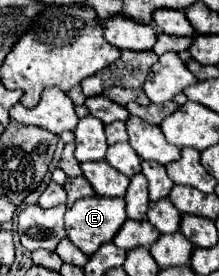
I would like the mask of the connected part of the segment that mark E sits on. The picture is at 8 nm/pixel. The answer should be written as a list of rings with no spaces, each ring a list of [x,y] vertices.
[[[82,198],[66,210],[66,234],[84,254],[92,256],[104,242],[110,242],[126,222],[124,198]]]

